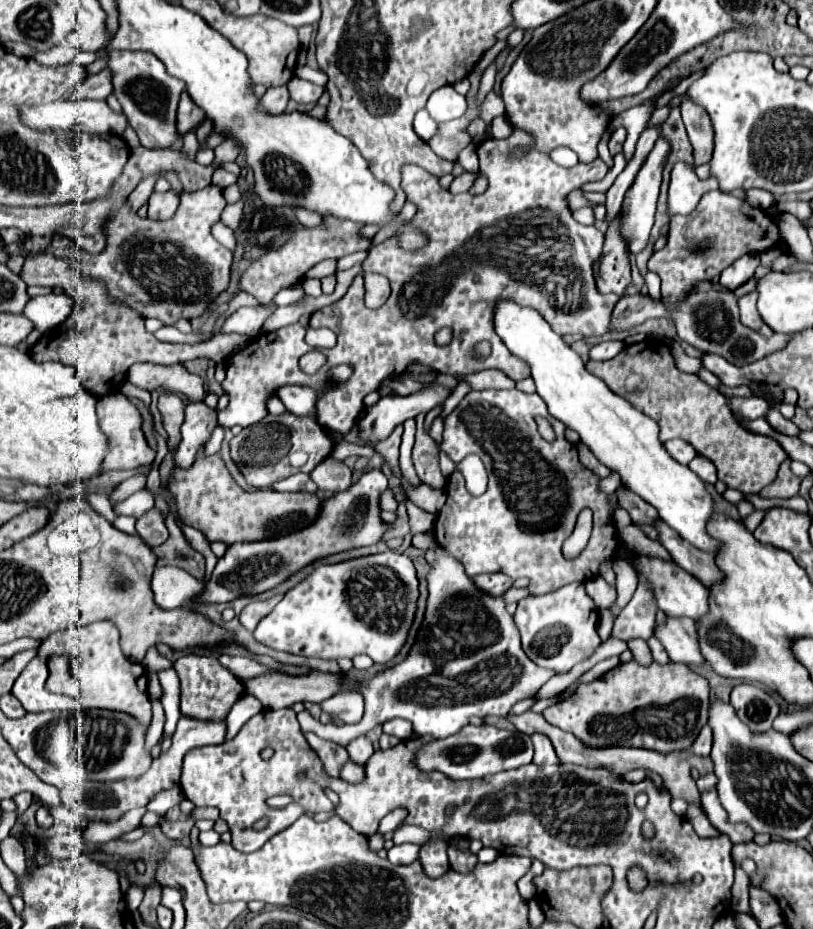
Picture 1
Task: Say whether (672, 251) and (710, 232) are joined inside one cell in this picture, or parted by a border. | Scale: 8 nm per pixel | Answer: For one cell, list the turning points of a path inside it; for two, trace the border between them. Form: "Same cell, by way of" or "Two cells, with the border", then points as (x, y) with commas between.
Same cell, by way of (690, 244)

